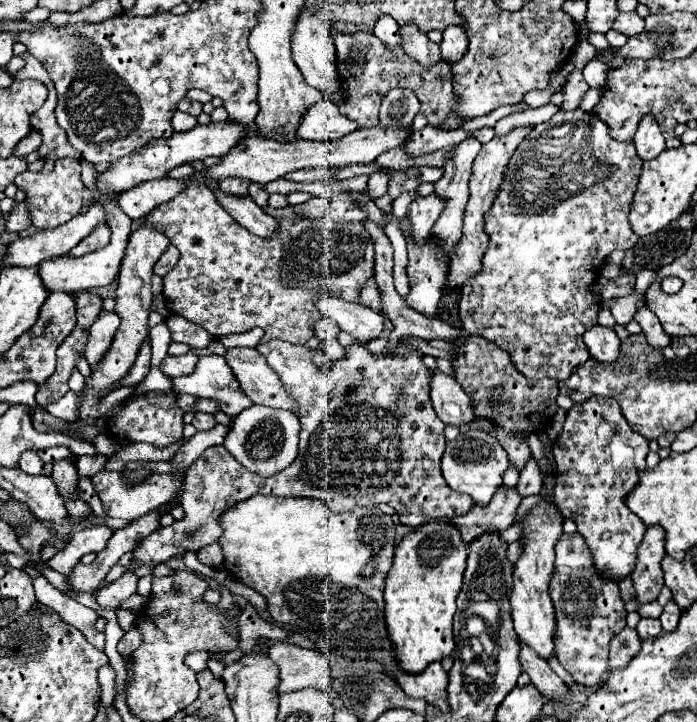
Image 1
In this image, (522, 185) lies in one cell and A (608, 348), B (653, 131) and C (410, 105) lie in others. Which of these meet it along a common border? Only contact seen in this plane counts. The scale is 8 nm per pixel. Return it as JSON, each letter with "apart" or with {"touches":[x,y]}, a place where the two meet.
{"A":{"touches":[585,342]},"B":{"touches":[635,151]},"C":"apart"}

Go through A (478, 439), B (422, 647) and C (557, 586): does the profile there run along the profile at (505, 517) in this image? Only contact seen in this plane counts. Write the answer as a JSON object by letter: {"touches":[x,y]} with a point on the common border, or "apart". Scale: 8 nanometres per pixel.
{"A":{"touches":[489,500]},"B":{"touches":[457,531]},"C":"apart"}

